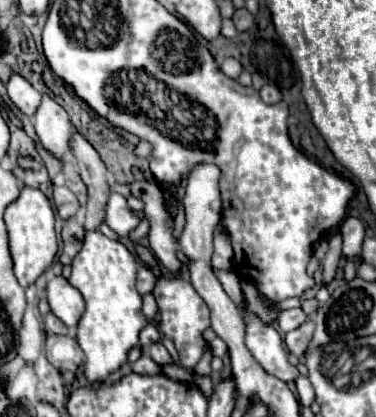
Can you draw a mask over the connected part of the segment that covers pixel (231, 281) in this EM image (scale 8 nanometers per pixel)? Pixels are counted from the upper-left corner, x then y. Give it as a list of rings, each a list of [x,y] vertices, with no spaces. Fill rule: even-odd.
[[[214,268],[214,274],[220,280],[220,284],[224,286],[224,290],[230,292],[232,300],[240,304],[240,282],[238,282],[238,276],[232,274],[232,272],[226,272],[226,270],[216,270],[216,268]]]

